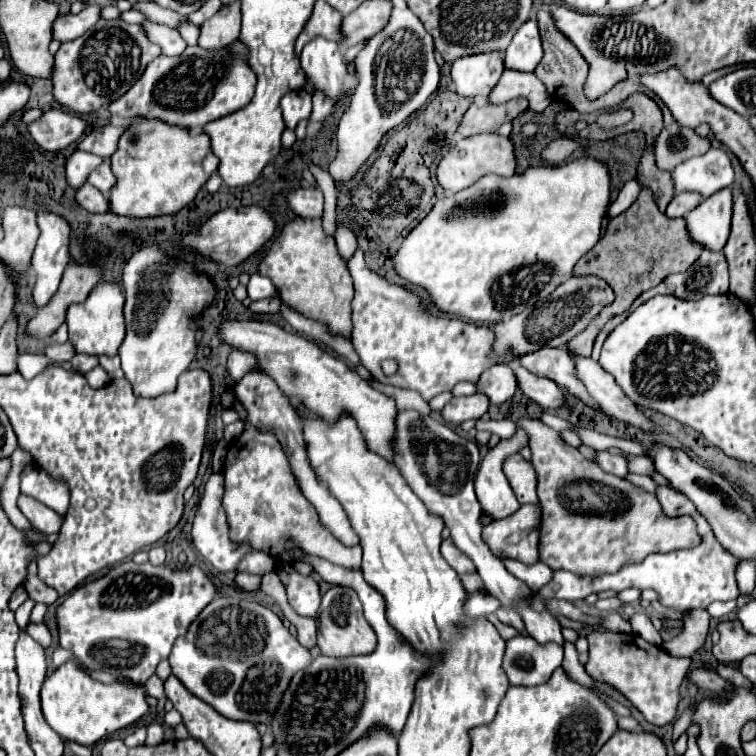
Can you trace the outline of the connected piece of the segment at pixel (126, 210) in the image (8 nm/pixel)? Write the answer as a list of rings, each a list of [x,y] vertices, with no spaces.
[[[139,120],[131,122],[127,132],[119,140],[117,152],[111,156],[111,168],[117,178],[109,196],[109,212],[117,216],[131,218],[153,218],[177,214],[197,196],[199,188],[207,182],[207,178],[217,170],[219,160],[209,150],[209,136],[205,134],[189,134],[185,128],[169,126],[159,120]]]

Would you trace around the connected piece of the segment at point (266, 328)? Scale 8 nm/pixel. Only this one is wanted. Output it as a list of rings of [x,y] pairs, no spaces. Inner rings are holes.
[[[223,320],[219,324],[219,336],[225,344],[255,354],[261,370],[269,374],[289,398],[301,400],[323,420],[335,422],[341,418],[341,414],[349,414],[351,418],[355,418],[367,448],[387,462],[395,462],[395,400],[385,396],[383,392],[377,392],[355,370],[351,370],[345,360],[321,350],[317,344],[299,334],[285,332],[273,322]]]

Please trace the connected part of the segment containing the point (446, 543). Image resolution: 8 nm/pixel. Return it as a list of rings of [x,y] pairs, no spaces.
[[[443,540],[441,544],[441,556],[447,560],[447,564],[457,572],[457,574],[475,574],[473,562],[453,544],[453,540]]]

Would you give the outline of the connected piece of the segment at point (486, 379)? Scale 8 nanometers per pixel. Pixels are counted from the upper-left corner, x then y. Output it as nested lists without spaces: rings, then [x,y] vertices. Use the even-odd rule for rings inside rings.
[[[497,364],[493,368],[487,368],[477,380],[477,392],[485,394],[489,402],[497,406],[513,398],[515,390],[517,390],[517,380],[509,364]]]

